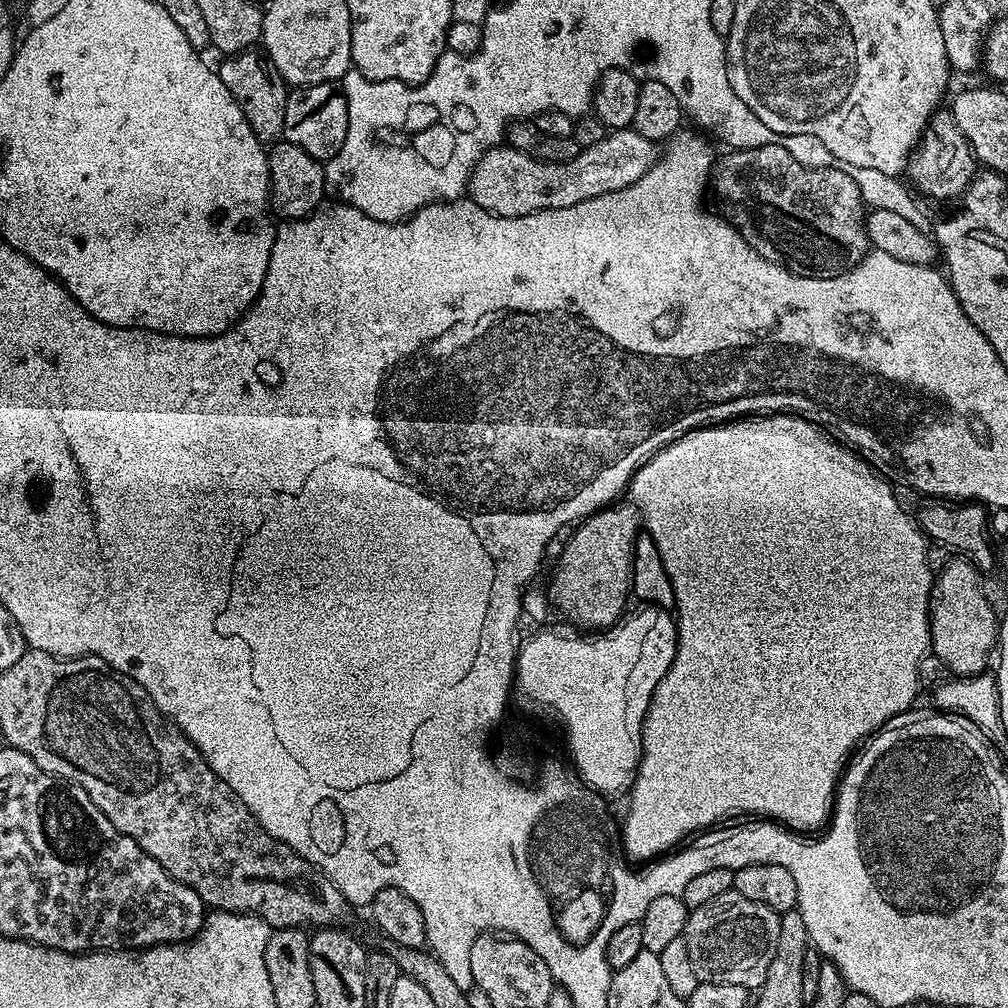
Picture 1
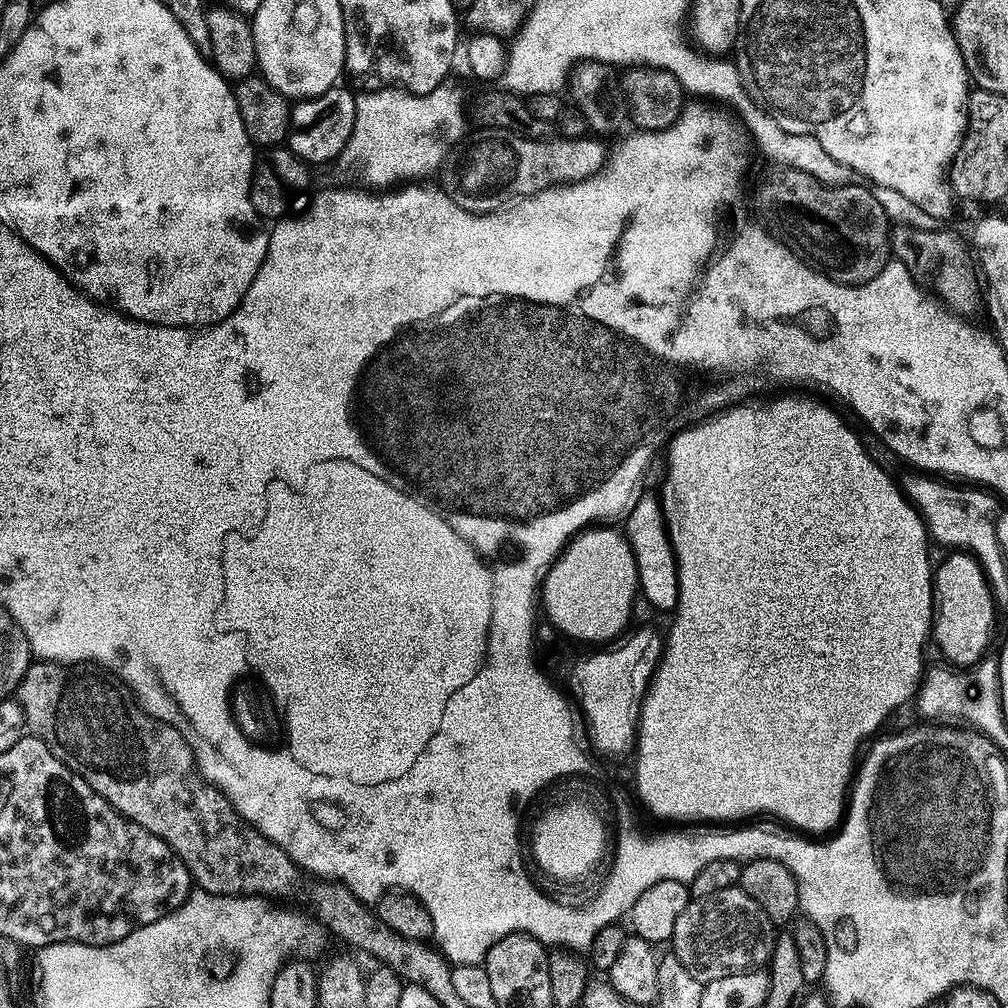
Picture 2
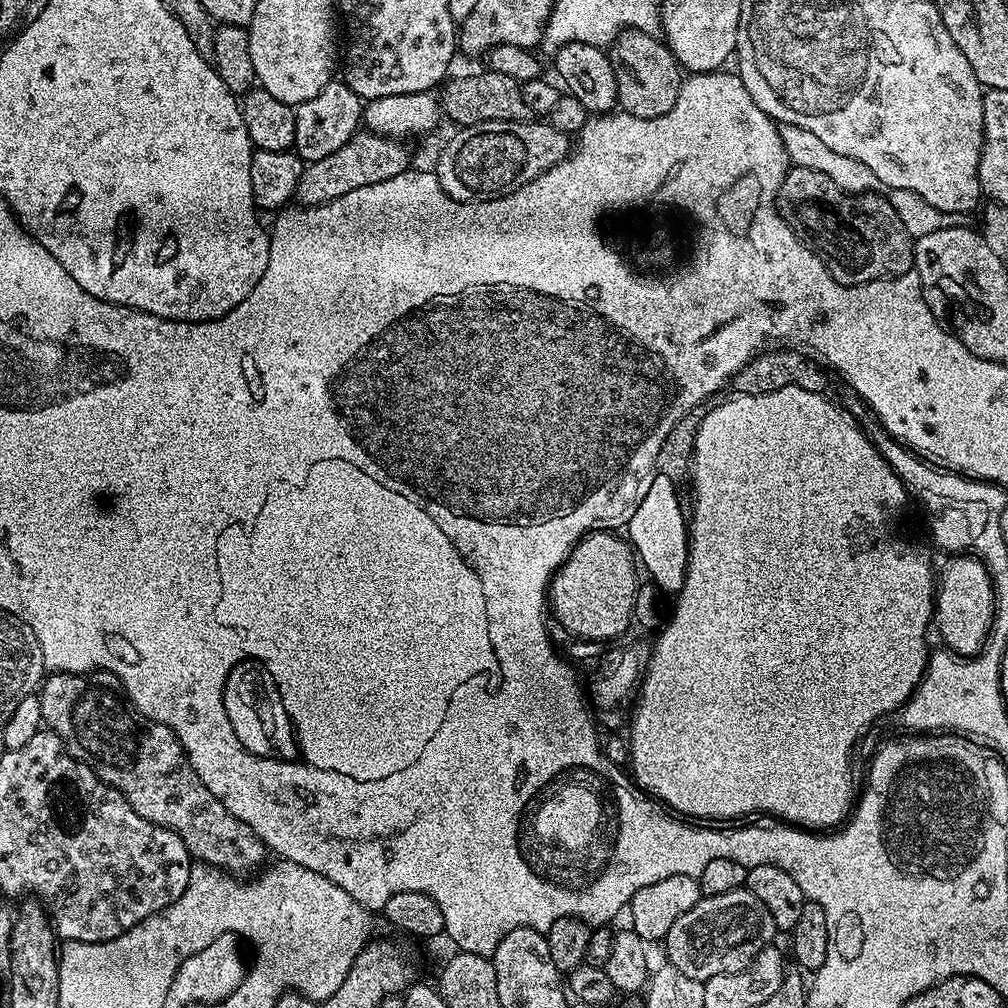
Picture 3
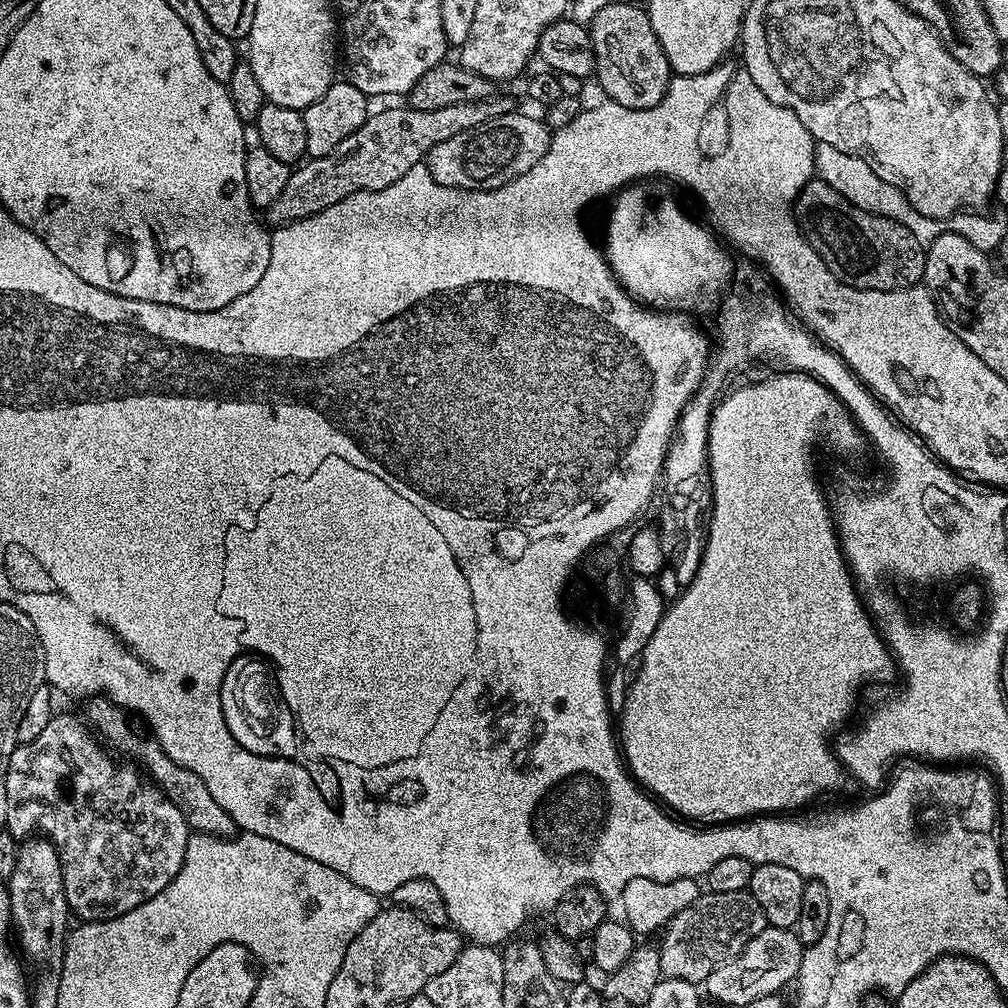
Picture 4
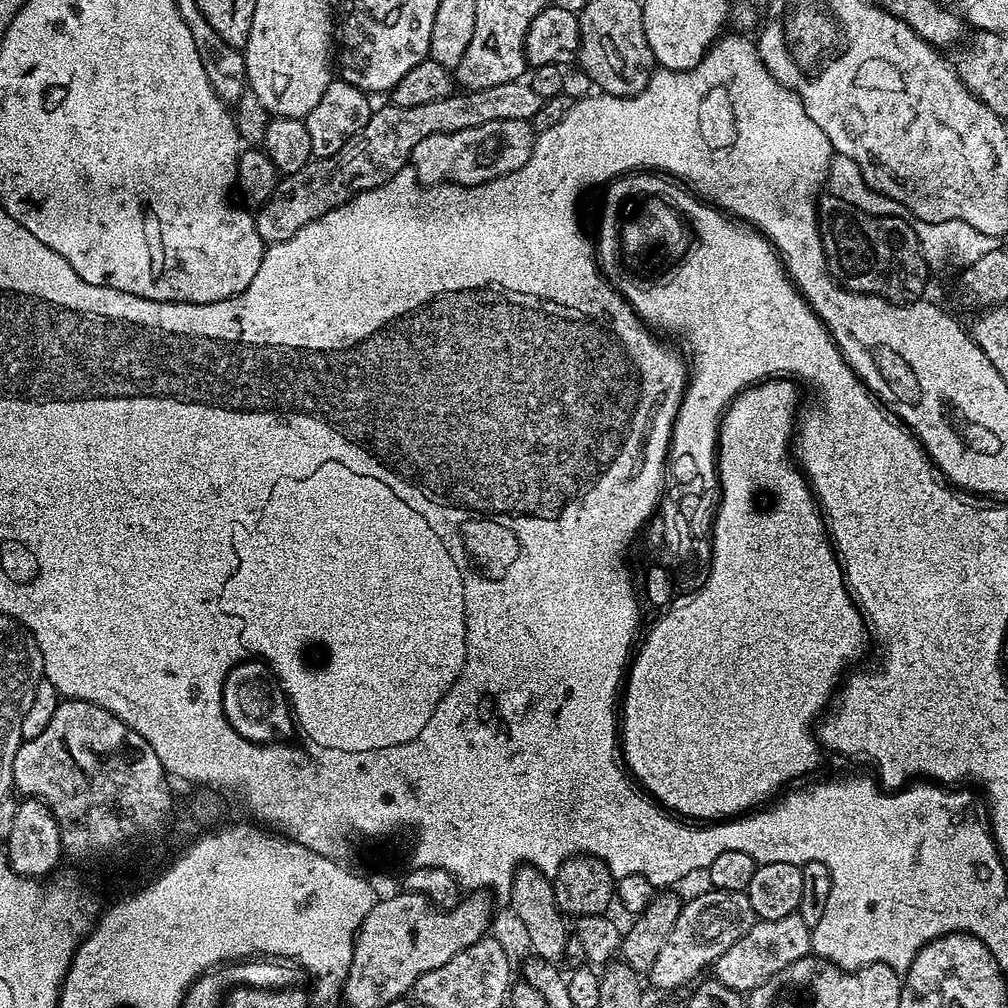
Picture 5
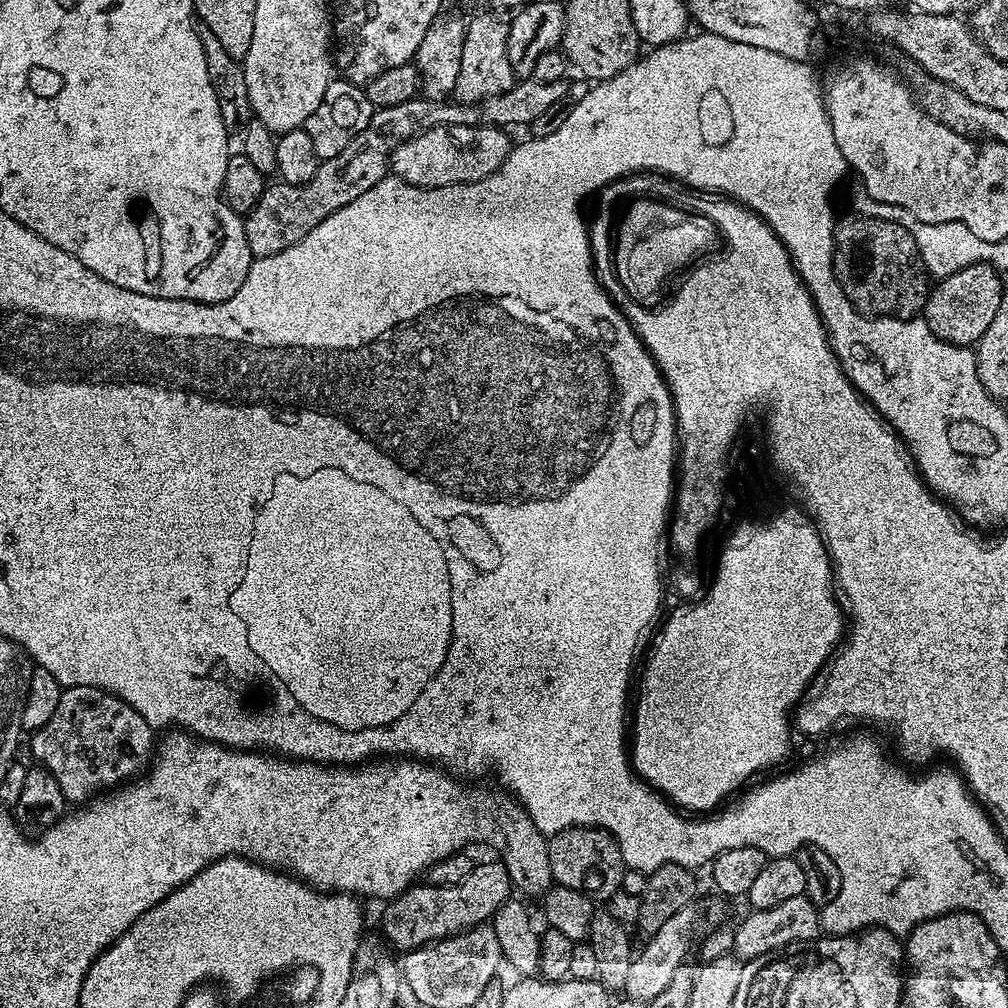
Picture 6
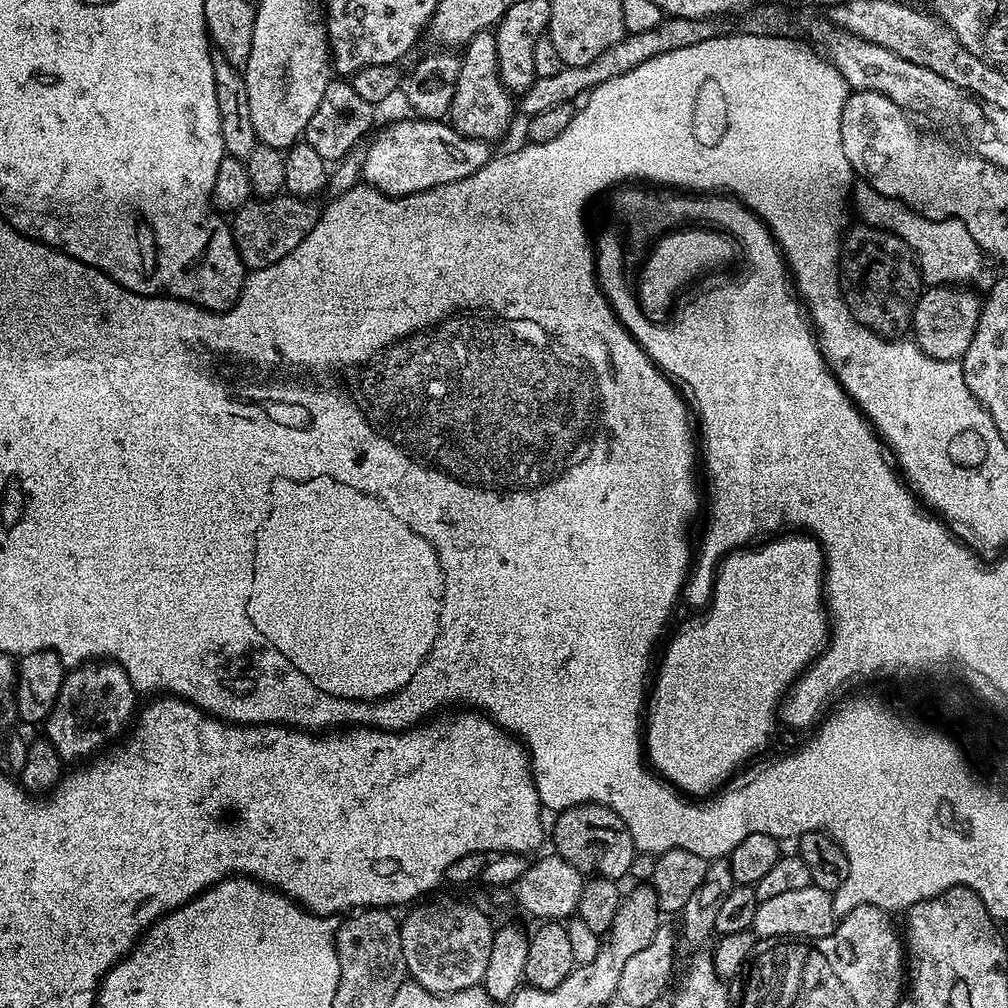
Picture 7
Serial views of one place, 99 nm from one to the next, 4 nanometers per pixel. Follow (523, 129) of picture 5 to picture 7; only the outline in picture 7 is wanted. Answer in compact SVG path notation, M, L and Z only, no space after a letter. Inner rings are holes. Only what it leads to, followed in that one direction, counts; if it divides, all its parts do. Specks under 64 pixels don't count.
M411 119L400 120L380 133L377 131L367 141L369 144L363 149L362 165L365 185L383 192L385 196L417 196L420 192L475 176L478 170L489 167L490 151L485 141L466 138L448 122Z

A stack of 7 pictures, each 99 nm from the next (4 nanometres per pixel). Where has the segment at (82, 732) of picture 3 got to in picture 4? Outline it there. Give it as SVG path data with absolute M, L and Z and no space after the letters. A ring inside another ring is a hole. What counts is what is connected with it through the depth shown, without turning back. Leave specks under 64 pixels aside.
M105 702L100 708L100 713L93 720L90 720L90 724L105 741L113 740L116 744L124 743L125 754L144 763L145 769L143 768L143 771L150 777L151 783L155 784L170 802L174 802L174 806L178 806L178 810L188 821L189 829L193 833L225 838L237 835L236 823L232 821L230 814L226 814L226 810L222 810L222 806L218 806L218 802L214 802L210 790L206 790L206 782L202 782L202 778L198 778L198 774L178 766L178 762L174 762L164 753L155 738L149 738L147 735L144 735L145 737L139 736L128 725L127 718L129 719L117 705Z

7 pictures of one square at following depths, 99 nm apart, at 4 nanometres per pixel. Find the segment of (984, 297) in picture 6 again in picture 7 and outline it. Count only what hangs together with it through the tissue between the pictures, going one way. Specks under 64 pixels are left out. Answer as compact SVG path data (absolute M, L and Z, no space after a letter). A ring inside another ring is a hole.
M928 286L921 291L910 332L916 345L930 354L930 358L963 361L966 350L970 350L974 330L978 328L982 300L968 290L964 286Z

